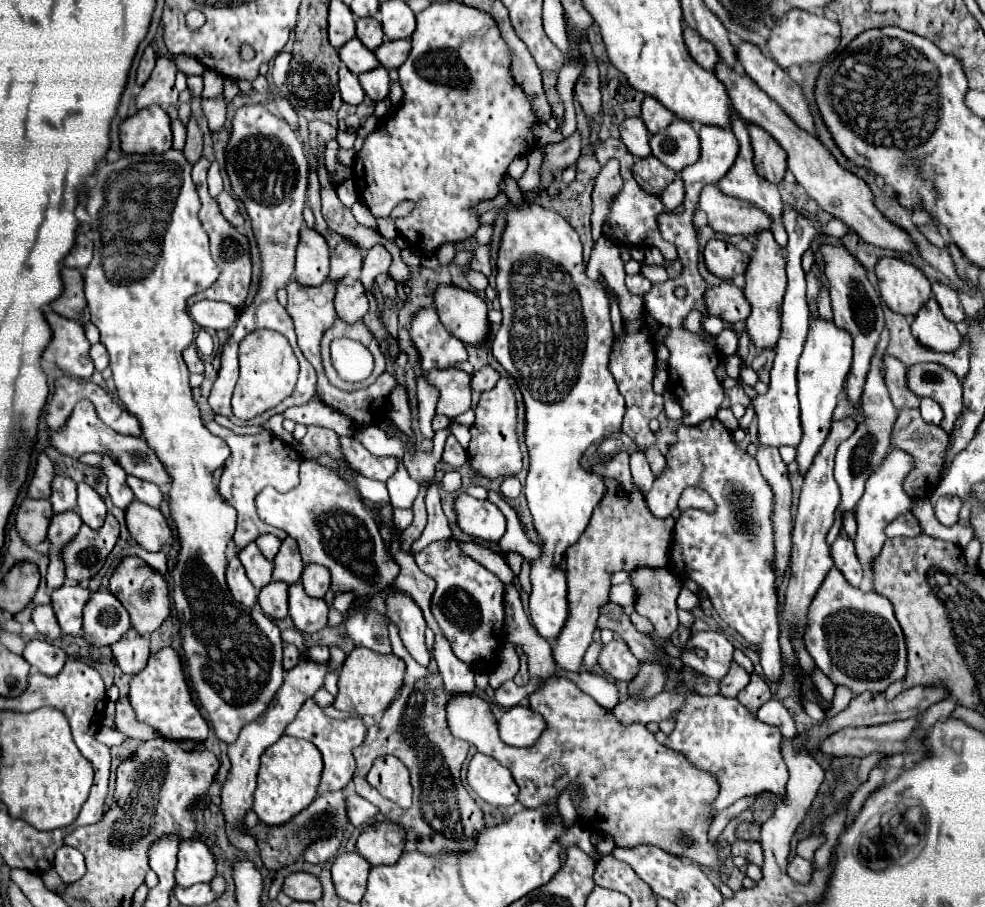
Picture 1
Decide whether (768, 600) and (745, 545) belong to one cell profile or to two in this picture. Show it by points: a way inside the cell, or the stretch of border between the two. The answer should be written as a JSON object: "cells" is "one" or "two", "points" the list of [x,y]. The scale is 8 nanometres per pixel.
{"cells":"one","points":[[757,573]]}

